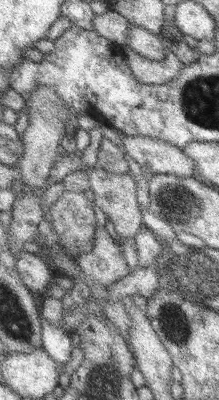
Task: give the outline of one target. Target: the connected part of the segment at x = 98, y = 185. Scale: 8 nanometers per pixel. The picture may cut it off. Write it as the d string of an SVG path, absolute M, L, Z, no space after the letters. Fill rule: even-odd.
M98 165L82 171L88 174L91 184L90 189L96 196L96 205L115 226L115 232L117 233L116 244L123 248L123 240L135 237L142 226L145 225L140 204L138 204L138 196L136 196L136 190L138 190L136 178L131 173L112 174L112 172L106 172Z

